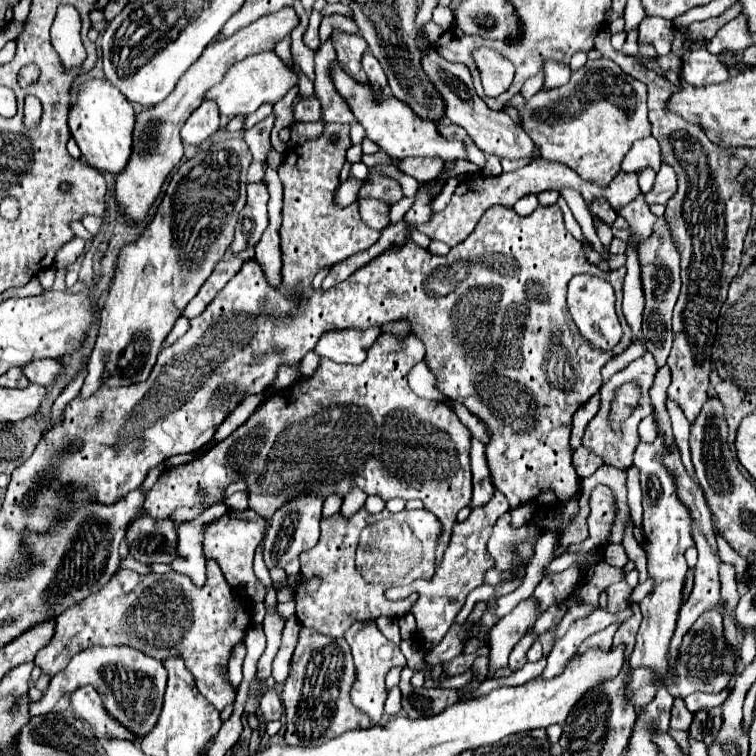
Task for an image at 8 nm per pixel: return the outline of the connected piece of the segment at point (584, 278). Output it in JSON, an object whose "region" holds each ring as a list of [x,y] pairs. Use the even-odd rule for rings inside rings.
{"region":[[[577,275],[577,277],[573,277],[569,281],[567,307],[569,307],[569,313],[571,313],[573,321],[579,327],[579,331],[581,331],[581,335],[589,341],[591,347],[597,347],[601,351],[609,351],[609,349],[613,349],[621,341],[623,329],[619,325],[615,309],[613,287],[605,279],[591,277],[591,275]],[[593,325],[599,325],[599,329],[595,331]]]}

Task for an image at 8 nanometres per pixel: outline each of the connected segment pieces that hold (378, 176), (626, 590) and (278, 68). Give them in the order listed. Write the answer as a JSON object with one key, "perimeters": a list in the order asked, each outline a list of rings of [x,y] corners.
{"perimeters":[[[[373,171],[363,181],[363,185],[361,185],[359,193],[357,193],[357,199],[367,199],[367,197],[375,197],[375,199],[385,201],[387,205],[395,205],[403,197],[403,191],[401,191],[399,181],[383,175],[383,173]]],[[[619,581],[615,585],[609,585],[605,589],[605,595],[607,595],[605,611],[611,613],[611,615],[617,615],[619,611],[625,611],[629,607],[631,593],[633,593],[633,587],[627,581]]],[[[263,51],[263,53],[251,55],[251,57],[235,63],[229,69],[229,73],[225,75],[225,79],[207,91],[205,99],[217,101],[219,111],[223,115],[235,117],[235,115],[253,113],[263,103],[277,103],[295,85],[299,85],[299,75],[297,75],[295,67],[289,67],[275,51]]]]}

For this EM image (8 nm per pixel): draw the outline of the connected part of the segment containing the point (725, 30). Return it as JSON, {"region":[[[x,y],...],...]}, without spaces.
{"region":[[[735,17],[733,21],[725,23],[717,35],[707,43],[707,49],[713,55],[719,55],[723,49],[735,49],[735,51],[743,51],[749,45],[749,31],[745,21],[741,21],[741,17]]]}

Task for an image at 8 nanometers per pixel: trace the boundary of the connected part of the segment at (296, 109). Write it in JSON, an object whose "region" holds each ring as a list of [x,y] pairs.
{"region":[[[301,99],[293,105],[293,117],[295,121],[319,121],[321,119],[321,107],[317,99]]]}

